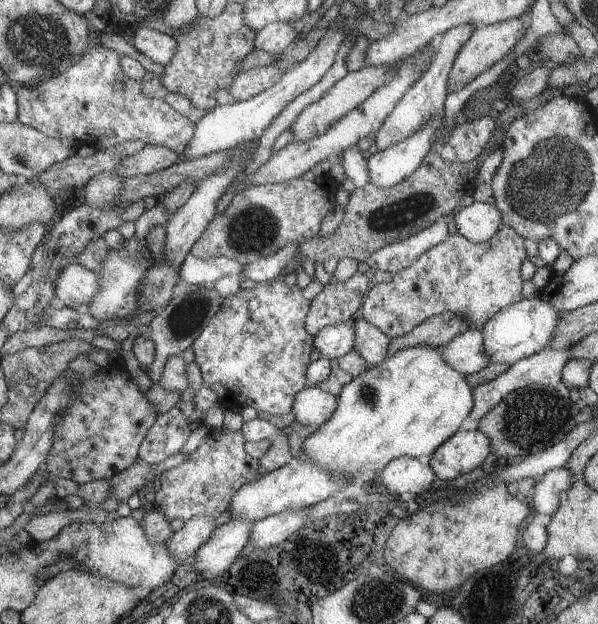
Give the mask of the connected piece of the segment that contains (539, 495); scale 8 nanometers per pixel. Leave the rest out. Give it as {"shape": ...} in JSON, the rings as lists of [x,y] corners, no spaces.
{"shape":[[[566,467],[549,470],[536,479],[535,491],[530,500],[536,512],[552,516],[559,507],[559,494],[566,492],[575,482],[576,476]]]}

